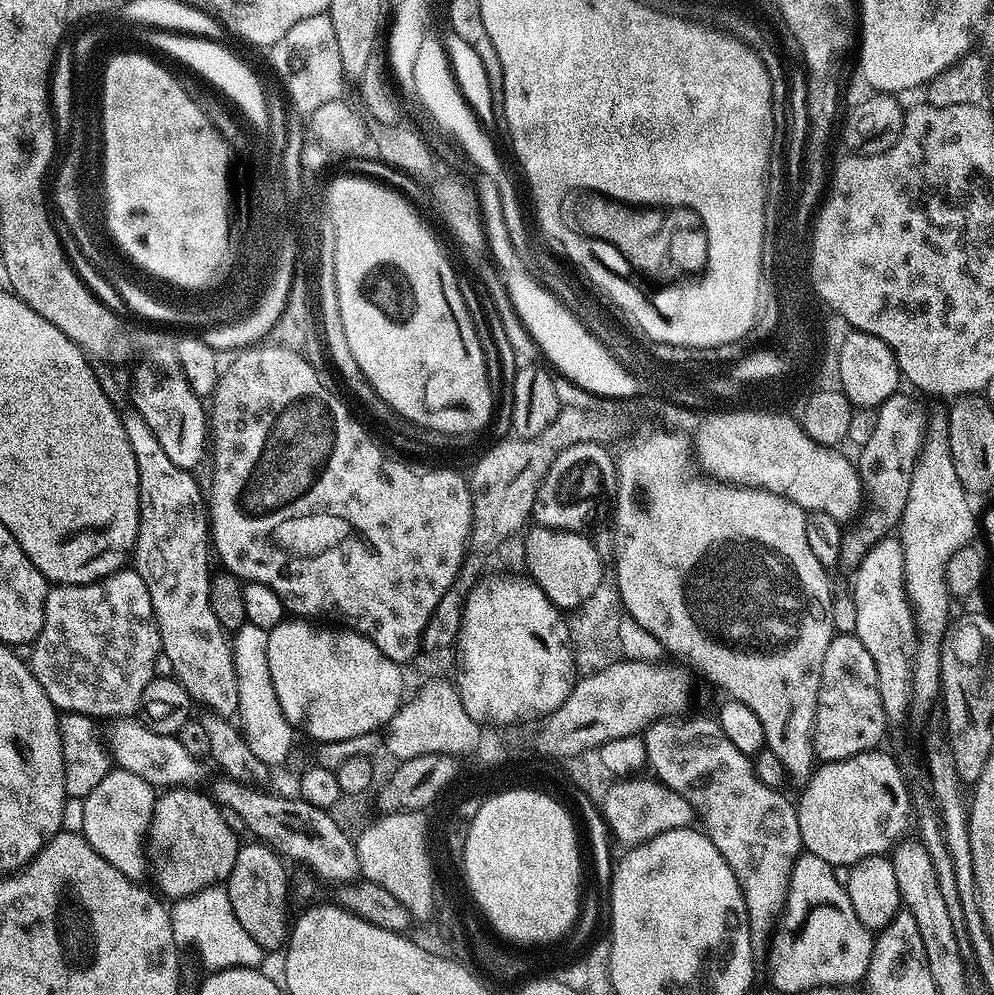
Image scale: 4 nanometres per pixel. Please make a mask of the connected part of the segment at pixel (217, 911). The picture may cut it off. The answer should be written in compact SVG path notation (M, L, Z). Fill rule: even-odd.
M213 886L195 892L193 896L184 896L171 905L172 929L174 942L178 946L193 944L200 955L202 963L212 972L220 972L223 968L255 968L266 959L263 948L242 930L242 922L234 918L234 906L230 906L227 887Z

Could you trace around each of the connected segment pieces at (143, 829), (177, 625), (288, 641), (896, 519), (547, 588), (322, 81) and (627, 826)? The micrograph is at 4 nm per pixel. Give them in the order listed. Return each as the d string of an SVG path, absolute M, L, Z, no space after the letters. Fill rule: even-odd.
M113 767L106 774L106 778L102 778L102 782L98 782L98 786L94 786L94 790L90 790L90 794L83 797L85 806L83 836L88 839L90 846L94 846L94 850L98 850L98 854L102 854L102 858L106 858L106 862L110 862L110 866L114 866L114 870L122 870L126 878L137 882L145 879L144 871L146 874L150 868L150 860L146 855L146 837L152 825L152 811L156 805L157 795L157 789L142 778L138 778L138 774L130 774L126 770Z
M135 410L125 411L122 421L126 438L130 438L130 450L134 450L134 462L138 462L140 521L134 549L134 570L142 582L146 582L146 590L150 590L161 649L166 658L170 658L172 676L187 690L191 701L217 716L235 717L238 713L238 678L232 661L232 646L224 627L218 618L214 618L214 610L210 610L210 516L206 511L205 493L204 496L200 493L200 484L189 469L179 468L170 462L158 438L154 438L154 430L146 426L146 418L142 418L142 414Z
M286 618L268 633L266 658L270 662L270 678L274 678L274 694L278 694L282 714L286 714L293 729L300 731L301 728L317 742L352 739L383 729L406 696L401 665L386 658L374 642L357 632L317 626L304 618Z
M897 394L875 409L876 421L864 440L864 449L858 459L860 486L866 503L862 511L855 517L852 529L843 533L840 560L849 566L859 564L860 559L872 547L889 535L899 525L902 514L906 510L906 498L910 490L910 478L920 453L920 445L924 441L926 415L919 406L905 394Z
M532 526L527 529L527 536L528 545L524 548L524 560L528 563L527 575L557 608L571 610L578 607L582 602L586 602L586 598L590 598L590 594L594 594L594 590L598 590L600 584L605 583L606 576L604 576L604 566L600 562L600 552L587 540L589 537L585 533Z
M327 13L312 15L292 26L282 39L271 45L270 52L270 64L278 70L290 102L299 113L310 114L319 106L343 97L346 75L334 26Z
M632 776L613 781L614 784L607 788L602 800L600 798L601 814L608 829L613 839L616 842L618 840L625 849L644 844L658 834L687 828L694 820L692 807L686 798L654 778L646 780L642 777Z

